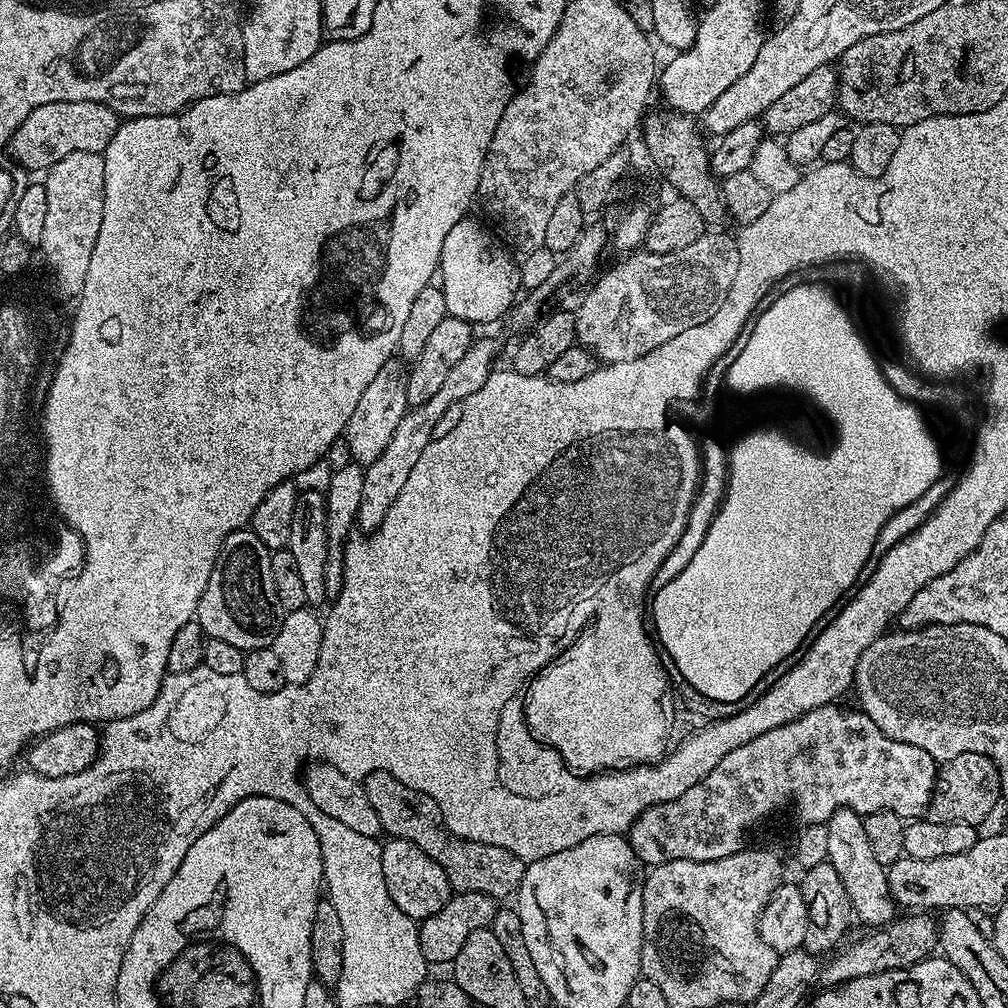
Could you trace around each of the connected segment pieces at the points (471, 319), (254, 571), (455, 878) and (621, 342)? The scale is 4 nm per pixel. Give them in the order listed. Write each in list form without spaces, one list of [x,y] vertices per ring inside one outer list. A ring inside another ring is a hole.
[[[472,219],[460,220],[458,226],[446,234],[446,242],[442,242],[438,286],[446,298],[449,316],[480,326],[492,324],[504,315],[505,319],[513,311],[522,289],[520,265],[513,253],[487,227],[484,229],[478,221]]]
[[[247,527],[230,533],[224,540],[222,550],[214,562],[214,570],[210,570],[206,590],[202,590],[202,598],[198,602],[194,617],[202,626],[207,639],[222,638],[222,642],[230,642],[230,646],[238,646],[245,653],[256,648],[271,648],[282,619],[274,594],[274,577],[270,574],[271,557],[272,553],[267,546]]]
[[[371,772],[369,776],[364,777],[362,783],[366,797],[370,800],[370,806],[378,814],[383,831],[393,840],[414,842],[414,846],[418,846],[418,850],[430,854],[430,858],[434,858],[434,862],[438,862],[438,866],[442,866],[442,870],[446,870],[446,878],[450,882],[453,893],[477,892],[493,898],[501,898],[500,896],[508,895],[511,897],[519,891],[527,865],[510,850],[506,850],[502,846],[490,846],[473,840],[461,840],[444,825],[444,812],[436,805],[434,798],[398,782],[398,778],[394,778],[390,772]]]
[[[712,230],[707,234],[698,238],[698,242],[690,242],[690,246],[686,246],[682,250],[674,250],[670,254],[654,254],[647,250],[636,250],[631,254],[625,255],[614,268],[610,269],[592,289],[584,296],[580,308],[575,309],[576,313],[576,339],[579,347],[588,348],[597,361],[604,364],[617,364],[618,362],[630,362],[639,356],[650,354],[650,350],[654,350],[658,346],[662,346],[662,342],[670,342],[670,338],[682,334],[684,330],[690,330],[691,327],[700,326],[702,322],[706,322],[708,318],[714,315],[716,308],[726,298],[726,294],[730,290],[730,286],[734,282],[734,274],[738,274],[738,246],[733,237],[723,236],[725,233],[720,230]]]

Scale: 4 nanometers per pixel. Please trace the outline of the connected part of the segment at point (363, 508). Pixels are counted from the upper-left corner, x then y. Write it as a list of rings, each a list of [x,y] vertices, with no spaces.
[[[477,339],[465,357],[450,370],[446,382],[439,387],[438,394],[416,407],[409,407],[408,413],[402,418],[402,422],[398,422],[394,430],[394,438],[390,438],[390,446],[386,446],[381,456],[374,458],[374,462],[370,462],[364,468],[362,502],[358,506],[356,515],[359,531],[360,528],[364,531],[361,533],[371,534],[380,527],[382,518],[386,518],[390,506],[394,506],[398,494],[402,494],[402,486],[406,486],[406,478],[410,478],[410,470],[414,470],[414,462],[422,458],[422,450],[426,450],[426,446],[431,442],[438,418],[442,418],[443,412],[449,406],[463,402],[468,395],[474,394],[486,382],[494,371],[492,355],[495,352],[496,348],[490,341]]]

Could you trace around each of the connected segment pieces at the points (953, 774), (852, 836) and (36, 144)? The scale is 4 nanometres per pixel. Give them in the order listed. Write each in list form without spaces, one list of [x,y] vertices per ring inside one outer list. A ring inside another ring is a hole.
[[[967,752],[939,765],[936,791],[932,793],[926,816],[938,822],[966,822],[980,826],[1001,800],[1000,771],[996,769],[996,763],[986,758],[986,754]]]
[[[839,808],[826,824],[828,842],[827,863],[838,870],[838,878],[842,886],[846,886],[846,894],[852,903],[852,911],[860,916],[868,926],[891,924],[898,912],[898,905],[892,899],[888,889],[888,873],[886,865],[874,858],[874,850],[866,838],[864,816],[849,808]],[[896,912],[896,913],[895,913]]]
[[[46,102],[46,106],[38,106],[38,110],[31,112],[22,126],[14,130],[10,149],[21,169],[47,170],[70,154],[102,154],[121,123],[121,117],[114,109],[98,102]]]

